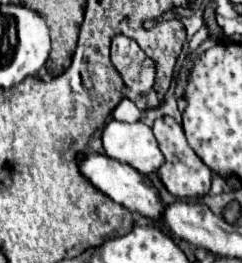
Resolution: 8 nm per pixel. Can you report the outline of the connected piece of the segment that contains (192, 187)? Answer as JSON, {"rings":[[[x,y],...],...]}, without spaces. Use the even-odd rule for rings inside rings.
{"rings":[[[164,115],[160,119],[156,119],[154,123],[154,137],[158,141],[158,147],[160,151],[164,153],[166,157],[166,163],[160,167],[158,171],[158,177],[162,179],[162,183],[166,185],[166,189],[174,195],[174,197],[180,197],[180,199],[186,199],[186,197],[198,197],[198,195],[206,195],[210,191],[210,181],[212,181],[212,171],[202,163],[202,159],[190,149],[186,137],[184,137],[184,131],[180,127],[180,123],[176,123],[172,117]]]}

